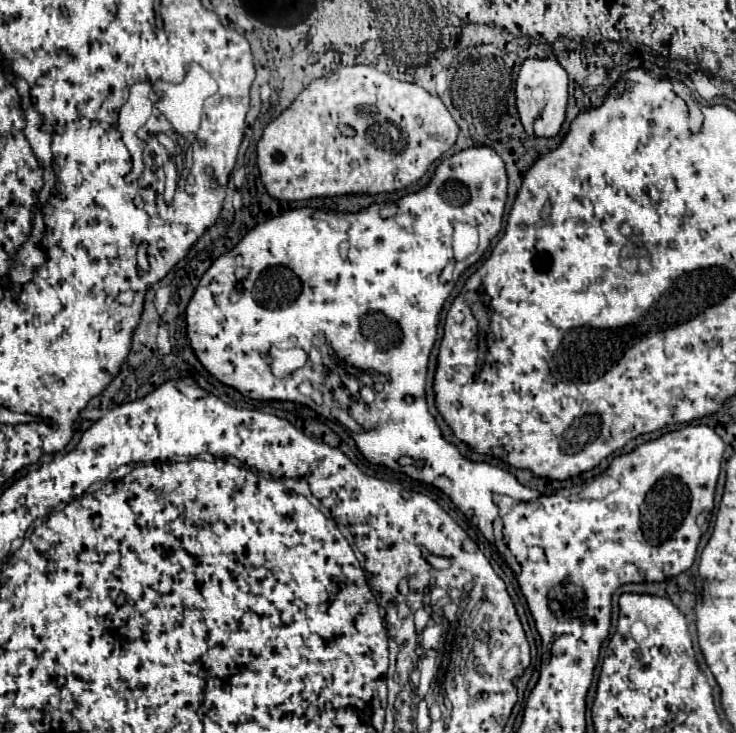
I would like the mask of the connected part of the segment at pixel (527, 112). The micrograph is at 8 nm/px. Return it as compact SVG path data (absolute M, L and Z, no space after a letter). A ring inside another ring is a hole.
M530 57L520 65L516 79L516 109L528 135L532 137L554 137L566 117L568 103L568 73L556 57Z

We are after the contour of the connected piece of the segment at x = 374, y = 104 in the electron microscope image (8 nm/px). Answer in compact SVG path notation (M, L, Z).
M370 65L340 67L336 73L312 81L282 115L278 115L274 121L266 125L264 135L258 143L258 169L260 169L260 179L268 189L268 193L284 201L304 201L312 197L334 197L334 195L346 195L346 193L390 193L390 191L400 191L410 183L418 181L428 171L428 167L454 145L456 135L458 135L458 125L452 119L446 105L436 95L430 95L426 89L418 87L416 83L398 81L388 73L382 73Z

